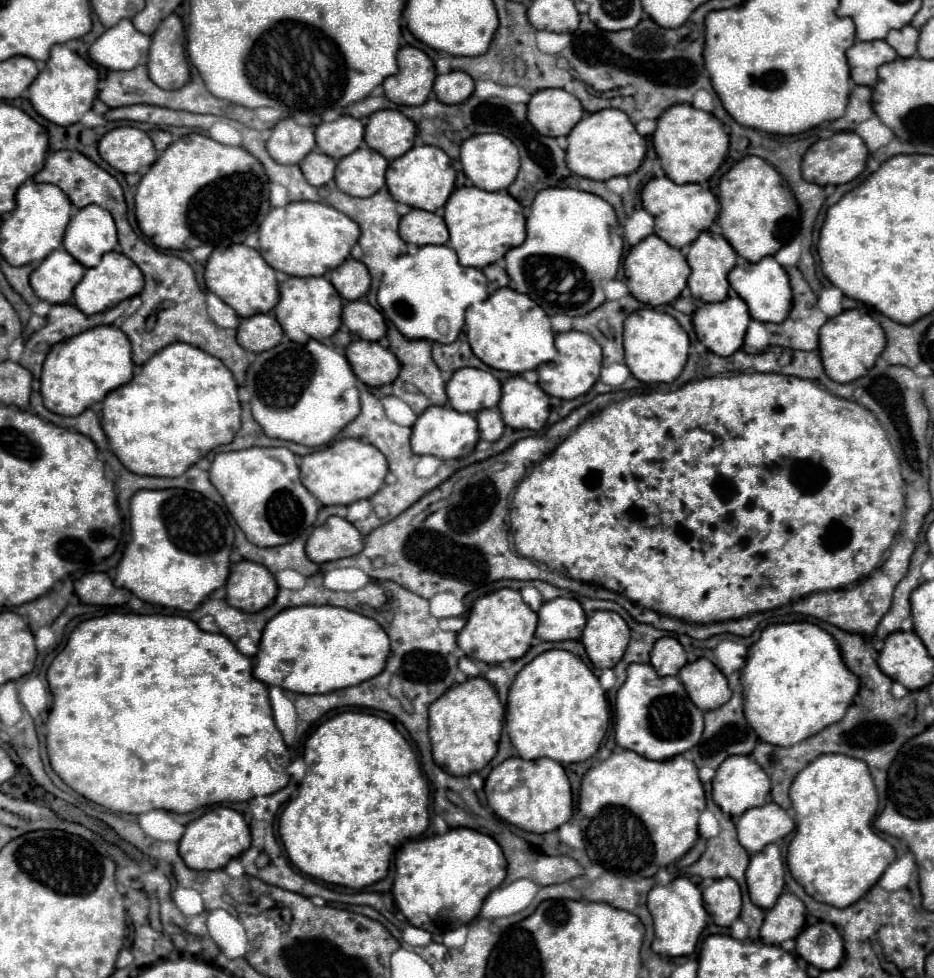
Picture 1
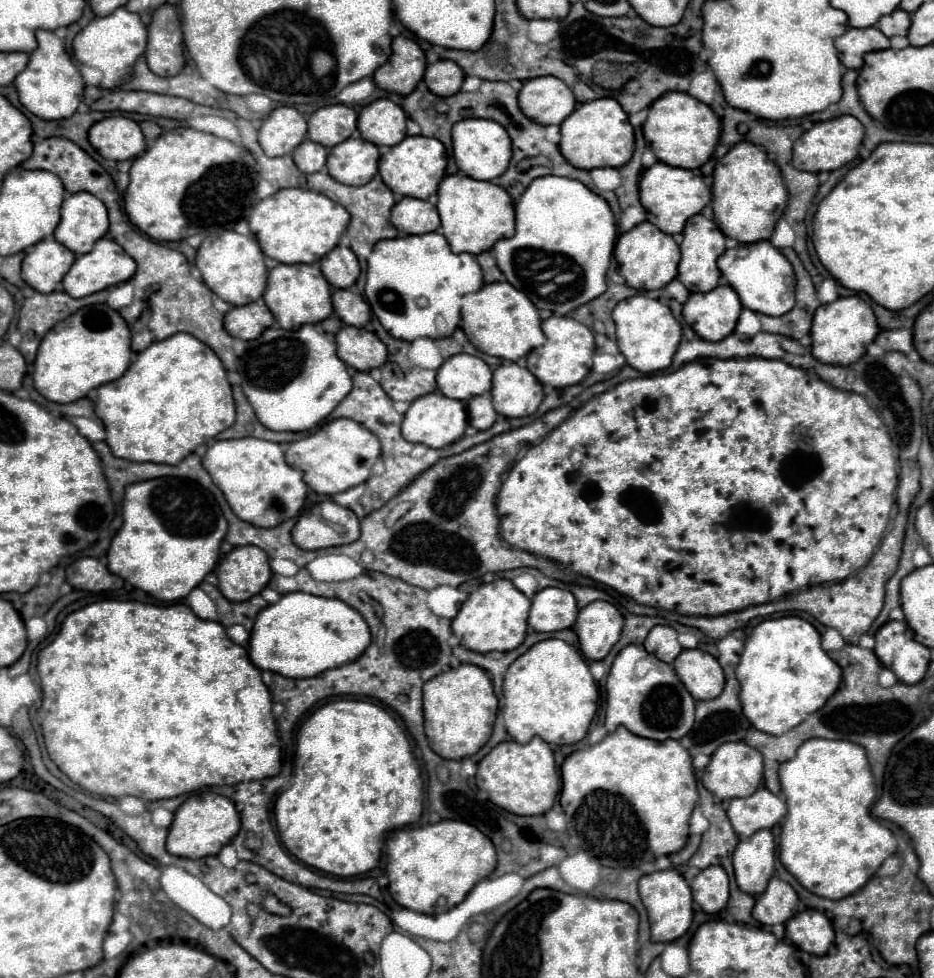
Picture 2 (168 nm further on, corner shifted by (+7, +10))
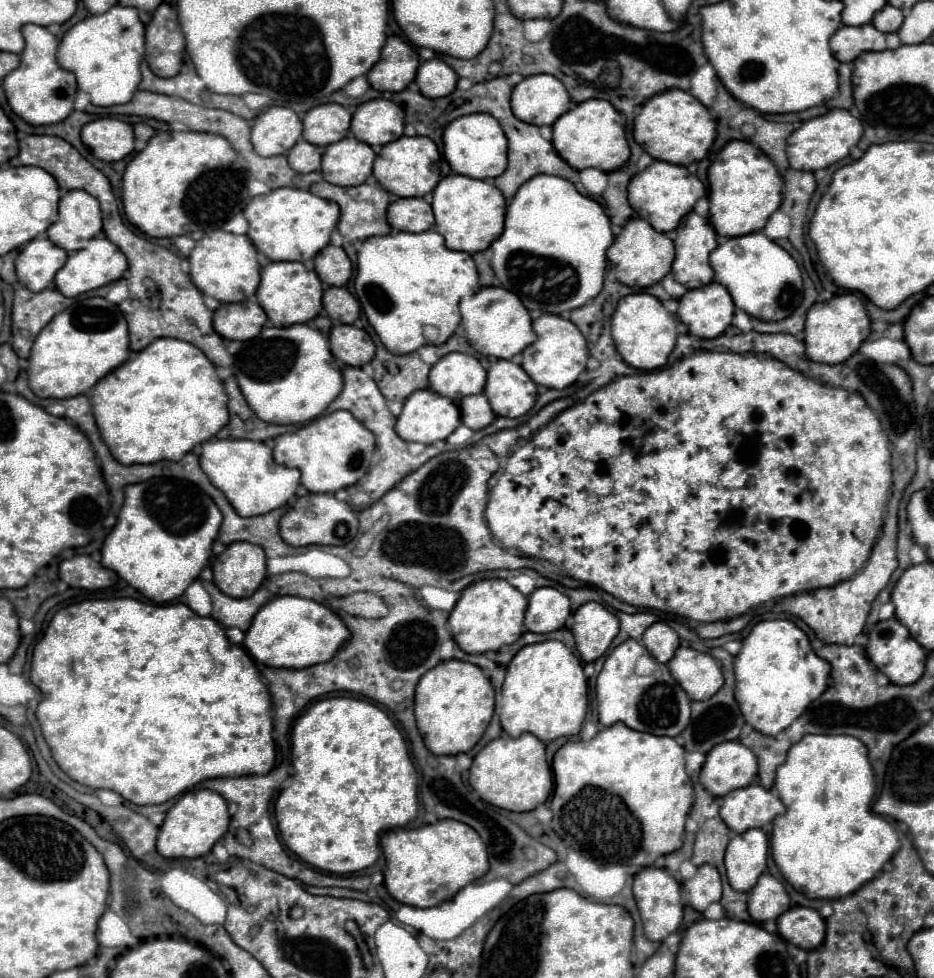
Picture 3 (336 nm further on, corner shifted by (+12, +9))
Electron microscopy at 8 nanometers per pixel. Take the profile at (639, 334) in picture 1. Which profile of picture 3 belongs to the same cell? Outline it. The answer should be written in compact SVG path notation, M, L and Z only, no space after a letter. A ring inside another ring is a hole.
M638 292L628 294L618 300L616 312L612 314L612 340L616 344L618 354L626 364L638 370L656 370L668 362L670 352L676 344L676 320L672 314L660 304L658 298Z

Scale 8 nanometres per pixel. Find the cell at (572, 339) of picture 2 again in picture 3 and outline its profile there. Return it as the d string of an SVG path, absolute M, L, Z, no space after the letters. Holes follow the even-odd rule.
M542 314L540 318L532 320L532 329L538 336L538 340L522 352L522 368L526 370L526 374L536 384L546 388L562 390L574 384L578 374L586 368L586 362L588 362L588 348L582 332L570 320L556 314Z

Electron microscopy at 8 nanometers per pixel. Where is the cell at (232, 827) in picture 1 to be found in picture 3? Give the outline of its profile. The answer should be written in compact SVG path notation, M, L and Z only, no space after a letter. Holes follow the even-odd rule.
M190 790L178 798L168 810L164 824L160 826L156 848L164 858L200 858L206 856L212 846L226 834L230 824L228 804L214 790Z

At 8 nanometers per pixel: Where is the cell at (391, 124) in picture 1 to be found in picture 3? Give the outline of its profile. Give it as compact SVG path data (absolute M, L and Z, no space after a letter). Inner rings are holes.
M376 98L356 108L352 134L370 146L384 146L404 134L404 112L392 100Z

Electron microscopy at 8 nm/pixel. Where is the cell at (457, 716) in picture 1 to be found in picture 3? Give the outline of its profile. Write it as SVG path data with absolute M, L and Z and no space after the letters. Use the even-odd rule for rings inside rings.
M440 662L420 678L414 714L424 744L432 754L456 756L460 752L470 752L482 738L494 714L494 688L484 672L470 662Z

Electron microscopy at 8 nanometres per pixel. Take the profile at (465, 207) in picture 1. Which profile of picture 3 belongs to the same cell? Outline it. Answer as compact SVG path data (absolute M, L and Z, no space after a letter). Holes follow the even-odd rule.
M450 174L438 182L432 194L432 210L436 216L434 230L444 236L450 250L476 254L486 250L504 232L506 200L494 184L460 174Z

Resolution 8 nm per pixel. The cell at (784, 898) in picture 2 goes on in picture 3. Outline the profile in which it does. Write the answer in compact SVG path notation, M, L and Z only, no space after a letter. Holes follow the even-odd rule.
M762 874L760 882L750 890L748 914L756 922L766 922L766 920L776 920L788 908L790 908L790 898L782 882L778 882L770 874Z

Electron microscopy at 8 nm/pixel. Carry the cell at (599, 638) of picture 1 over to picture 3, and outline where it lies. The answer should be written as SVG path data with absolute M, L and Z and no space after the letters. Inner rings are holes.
M586 602L572 614L572 636L583 662L600 658L618 634L618 618L598 602Z

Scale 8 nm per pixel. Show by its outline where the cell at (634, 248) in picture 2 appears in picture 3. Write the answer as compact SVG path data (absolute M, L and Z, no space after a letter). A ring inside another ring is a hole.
M630 218L624 224L620 236L608 248L608 260L612 262L614 274L622 284L630 288L648 288L652 284L658 284L666 274L670 274L674 262L674 244L666 234L656 232L642 218Z

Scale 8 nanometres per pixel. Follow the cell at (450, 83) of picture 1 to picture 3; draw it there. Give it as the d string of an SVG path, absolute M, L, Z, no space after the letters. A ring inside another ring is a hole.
M440 58L422 62L416 74L416 84L426 98L442 98L448 96L456 88L456 72L442 62Z

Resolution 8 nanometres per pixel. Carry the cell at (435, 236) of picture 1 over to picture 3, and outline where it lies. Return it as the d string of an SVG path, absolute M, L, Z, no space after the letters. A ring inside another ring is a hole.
M398 198L388 206L388 224L404 232L426 232L434 226L432 206L422 198Z

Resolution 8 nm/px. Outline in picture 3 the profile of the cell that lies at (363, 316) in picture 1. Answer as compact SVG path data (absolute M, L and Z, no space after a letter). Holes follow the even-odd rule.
M326 288L324 310L334 322L340 324L354 324L354 320L360 316L360 304L346 288Z

